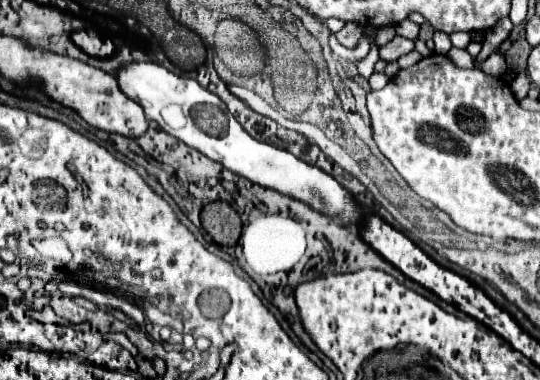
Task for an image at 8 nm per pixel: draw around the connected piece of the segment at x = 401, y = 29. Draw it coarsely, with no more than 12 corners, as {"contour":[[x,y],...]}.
{"contour":[[408,19],[396,25],[396,33],[414,41],[420,25]]}

